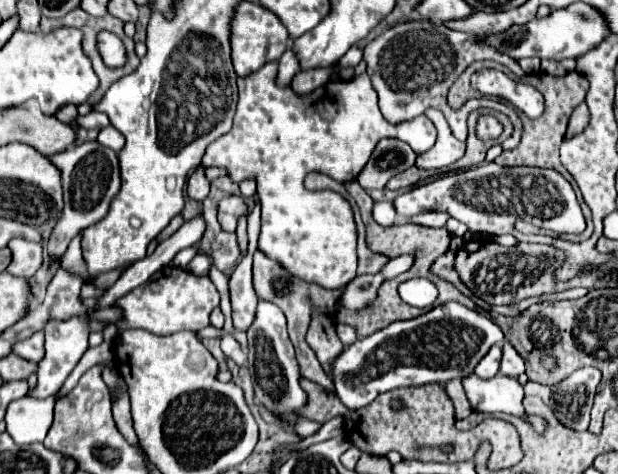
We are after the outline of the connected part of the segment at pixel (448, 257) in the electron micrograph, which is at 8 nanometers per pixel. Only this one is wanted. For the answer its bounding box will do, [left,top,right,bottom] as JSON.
[430,250,472,298]

